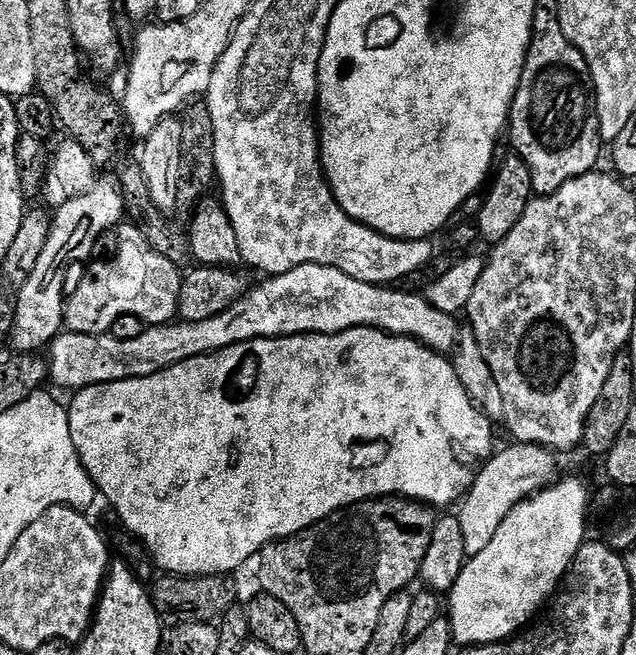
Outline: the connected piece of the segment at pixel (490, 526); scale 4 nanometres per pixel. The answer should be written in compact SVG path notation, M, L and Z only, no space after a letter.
M514 442L502 451L495 451L481 465L475 482L461 503L461 510L458 510L465 557L471 558L486 550L487 543L494 538L495 531L505 521L506 514L510 514L514 505L520 504L555 481L553 457L555 458L555 455L549 449L540 448L536 444Z

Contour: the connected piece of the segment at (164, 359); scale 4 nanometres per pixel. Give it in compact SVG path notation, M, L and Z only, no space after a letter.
M300 265L289 273L268 276L260 281L257 288L249 287L226 311L210 317L208 321L148 326L136 338L125 340L81 330L61 331L50 345L52 357L46 360L51 383L60 388L79 390L95 384L149 376L183 360L207 356L232 344L271 340L278 336L303 336L305 332L329 336L351 328L376 328L393 336L410 336L437 350L451 349L456 342L458 320L455 315L435 309L423 295L398 292L394 286L360 282L334 265Z

